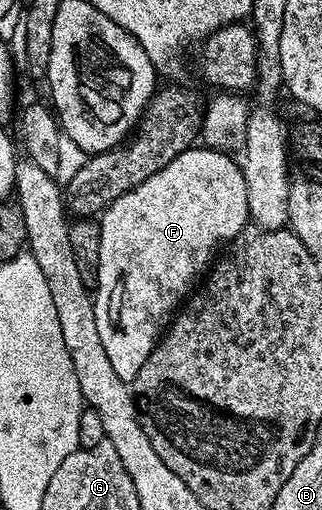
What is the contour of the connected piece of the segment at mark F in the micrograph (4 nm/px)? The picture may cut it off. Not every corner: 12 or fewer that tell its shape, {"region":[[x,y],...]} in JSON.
{"region":[[189,148],[98,218],[101,343],[134,381],[223,244],[243,167]]}

